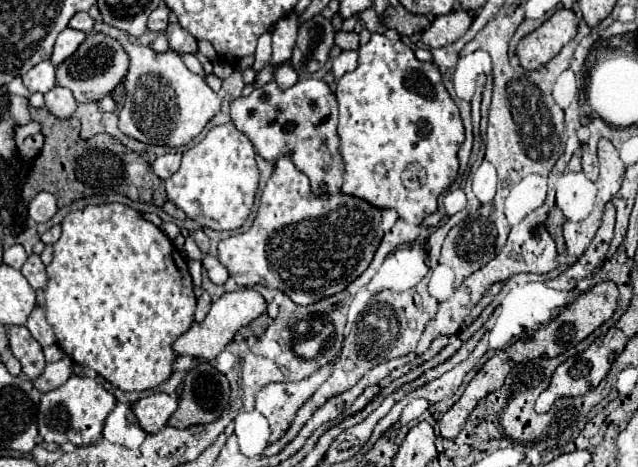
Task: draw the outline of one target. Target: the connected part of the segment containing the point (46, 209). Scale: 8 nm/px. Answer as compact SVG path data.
M41 191L39 195L35 195L35 199L29 203L29 217L37 223L49 221L55 213L57 213L57 201L47 191Z

